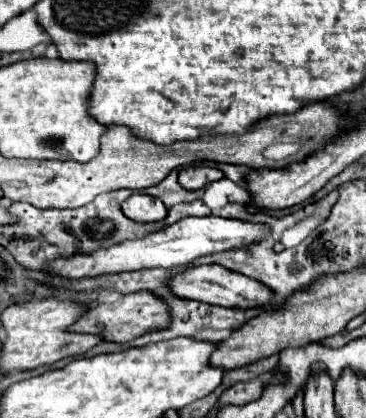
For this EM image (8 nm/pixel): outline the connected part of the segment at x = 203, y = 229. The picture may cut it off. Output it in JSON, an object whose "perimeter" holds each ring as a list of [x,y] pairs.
{"perimeter":[[[183,218],[159,232],[153,232],[135,242],[115,244],[105,250],[97,250],[93,254],[75,254],[69,260],[51,262],[51,272],[61,274],[65,278],[85,278],[85,276],[99,276],[111,272],[125,272],[125,270],[141,270],[141,268],[177,268],[177,266],[191,266],[201,256],[211,256],[217,252],[249,248],[255,242],[265,240],[271,234],[267,224],[233,220],[233,218]]]}

